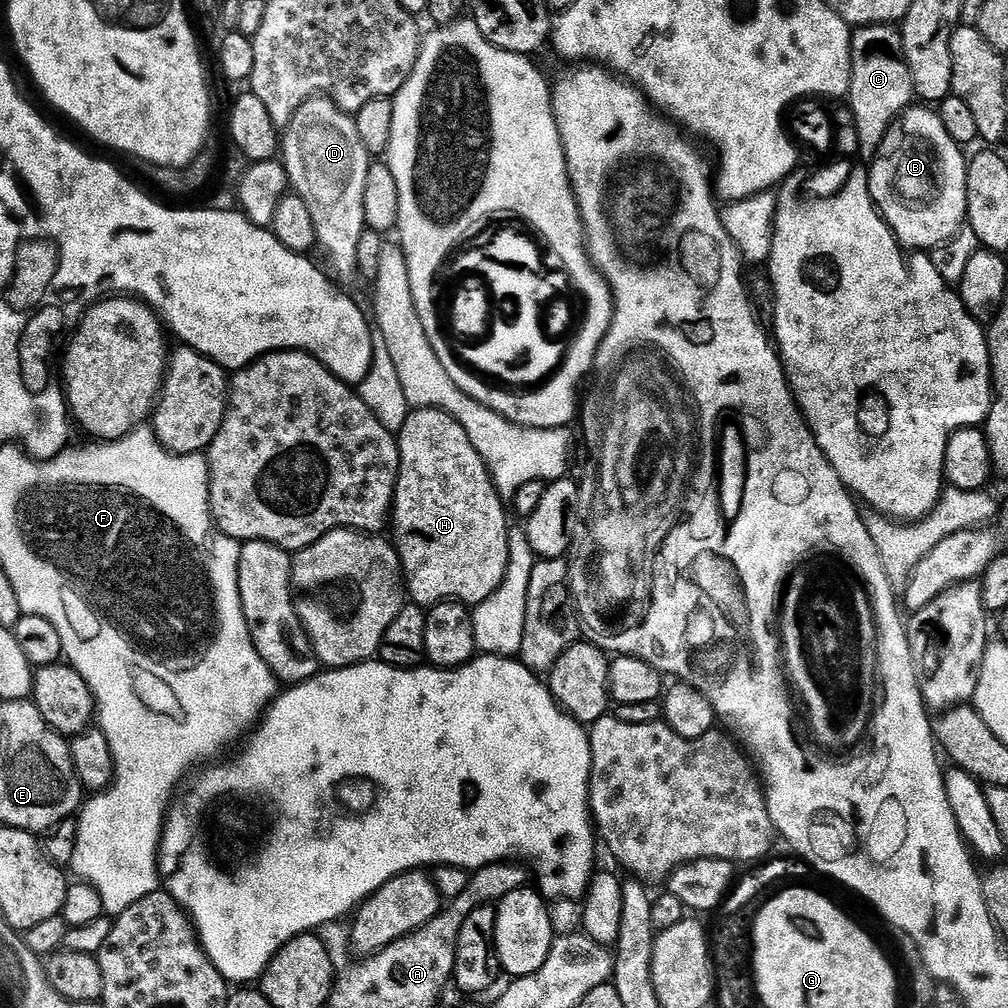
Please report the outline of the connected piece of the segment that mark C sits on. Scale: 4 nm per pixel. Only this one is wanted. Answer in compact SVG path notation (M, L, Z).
M866 24L857 27L852 33L852 77L850 78L846 104L854 114L861 157L875 157L876 152L880 149L880 144L890 130L890 126L904 115L913 100L912 79L908 63L904 60L904 43L900 37L900 28L890 24Z

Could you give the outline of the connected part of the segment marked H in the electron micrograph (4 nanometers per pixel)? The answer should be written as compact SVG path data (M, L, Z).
M418 408L409 411L406 422L398 433L398 443L400 446L400 477L396 483L396 498L390 524L393 529L396 527L394 547L400 556L400 564L404 567L406 592L411 603L431 606L441 604L443 600L454 600L469 606L480 604L486 598L490 598L490 594L494 594L494 590L498 590L508 565L508 537L510 535L508 516L504 513L505 501L502 499L500 491L496 489L496 482L492 478L492 473L488 471L488 466L478 454L478 450L474 450L466 430L462 430L462 426L449 412L443 412L440 408Z

